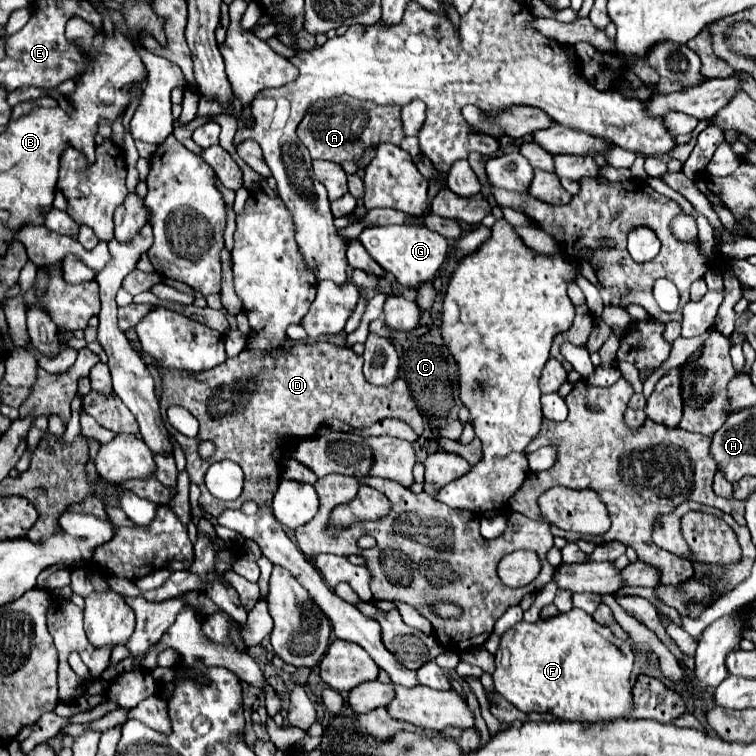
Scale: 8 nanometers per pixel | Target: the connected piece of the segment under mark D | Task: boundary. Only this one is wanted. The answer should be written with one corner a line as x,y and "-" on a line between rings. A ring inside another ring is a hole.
317,341
295,343
275,351
241,351
237,357
231,357
225,363
201,373
161,371
161,415
165,427
173,437
177,437
185,451
191,481
195,481
201,489
199,505
205,505
205,511
213,517
219,517
219,513
225,509
241,509
245,501
255,501
259,507
269,507
283,473
283,463
275,459
273,453
289,451
299,439
313,437
327,425
329,419
343,421
353,429
365,429
381,419
393,417
405,421
417,435
421,435
423,417
409,393
407,383
397,379
389,389
377,389
365,381
361,365
363,359
353,349
-
171,405
181,405
197,417
197,439
181,435
167,421
165,411
-
201,439
209,439
217,445
217,453
211,459
201,459
197,455
197,443
-
223,459
235,461
245,473
243,495
233,503
223,503
207,493
205,487
205,471
215,461

